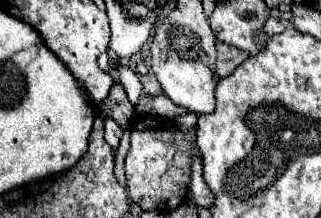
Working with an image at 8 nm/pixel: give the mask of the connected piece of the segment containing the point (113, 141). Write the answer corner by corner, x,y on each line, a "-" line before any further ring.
106,119
106,129
104,129
104,139
112,149
118,149
120,137
122,137
122,127
114,119

